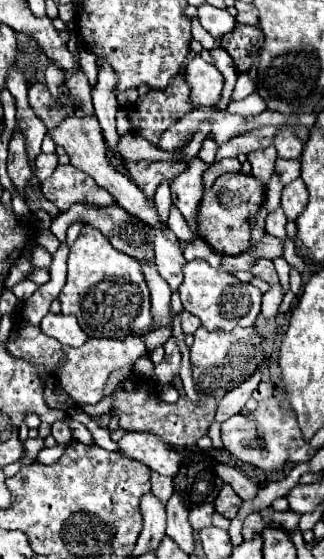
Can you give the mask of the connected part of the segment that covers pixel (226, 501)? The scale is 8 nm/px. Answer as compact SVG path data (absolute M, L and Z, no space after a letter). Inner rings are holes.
M228 484L222 486L222 490L220 490L220 494L218 494L216 502L214 502L216 512L220 512L220 514L222 514L224 518L228 518L228 520L232 520L232 518L236 516L240 504L242 504L240 496L238 496L238 494L228 486Z

